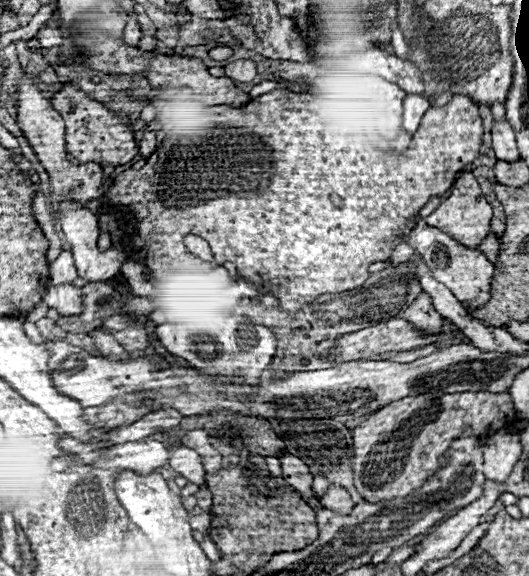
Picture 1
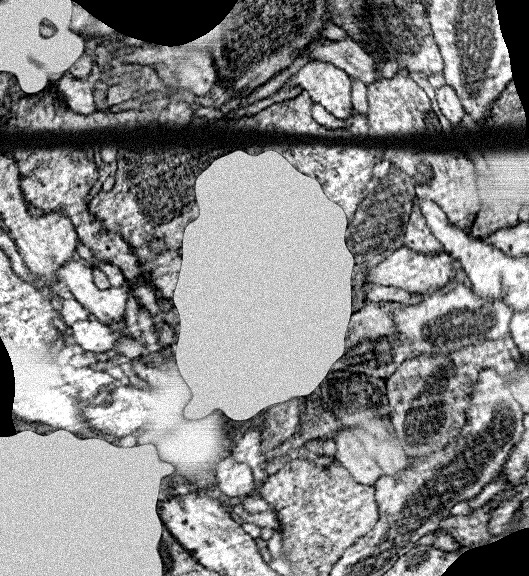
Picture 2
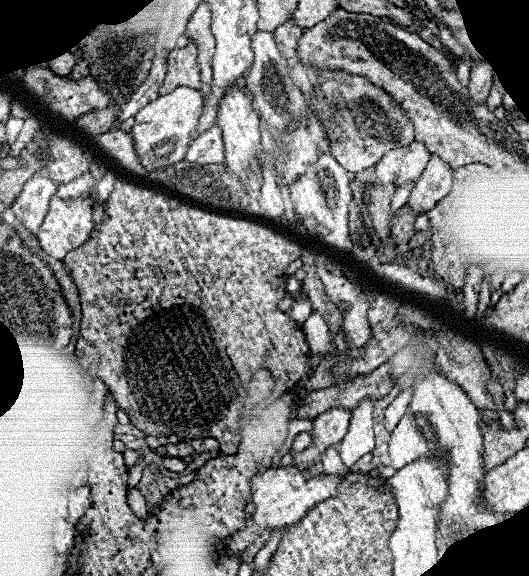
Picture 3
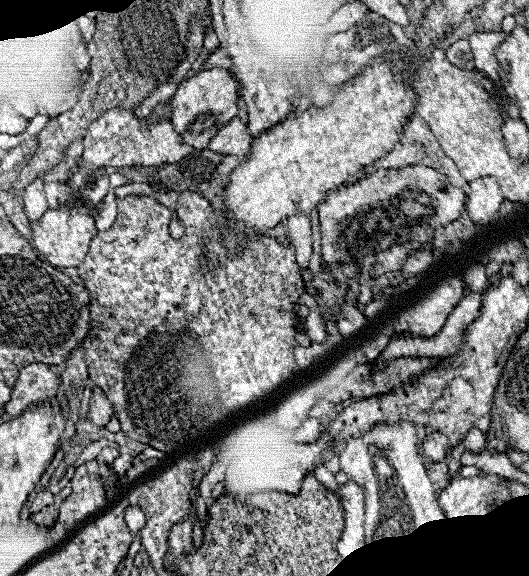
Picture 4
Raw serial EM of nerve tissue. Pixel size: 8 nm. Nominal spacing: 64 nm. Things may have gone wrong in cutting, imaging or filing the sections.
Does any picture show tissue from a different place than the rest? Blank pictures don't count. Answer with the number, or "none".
none

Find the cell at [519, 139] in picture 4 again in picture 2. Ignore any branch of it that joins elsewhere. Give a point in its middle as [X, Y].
[471, 529]

